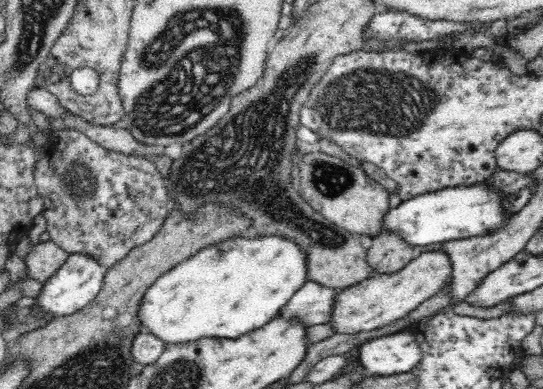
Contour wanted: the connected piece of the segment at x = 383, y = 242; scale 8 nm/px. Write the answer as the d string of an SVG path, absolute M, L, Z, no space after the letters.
M384 230L373 238L366 252L373 274L396 272L413 259L413 244L395 230Z

